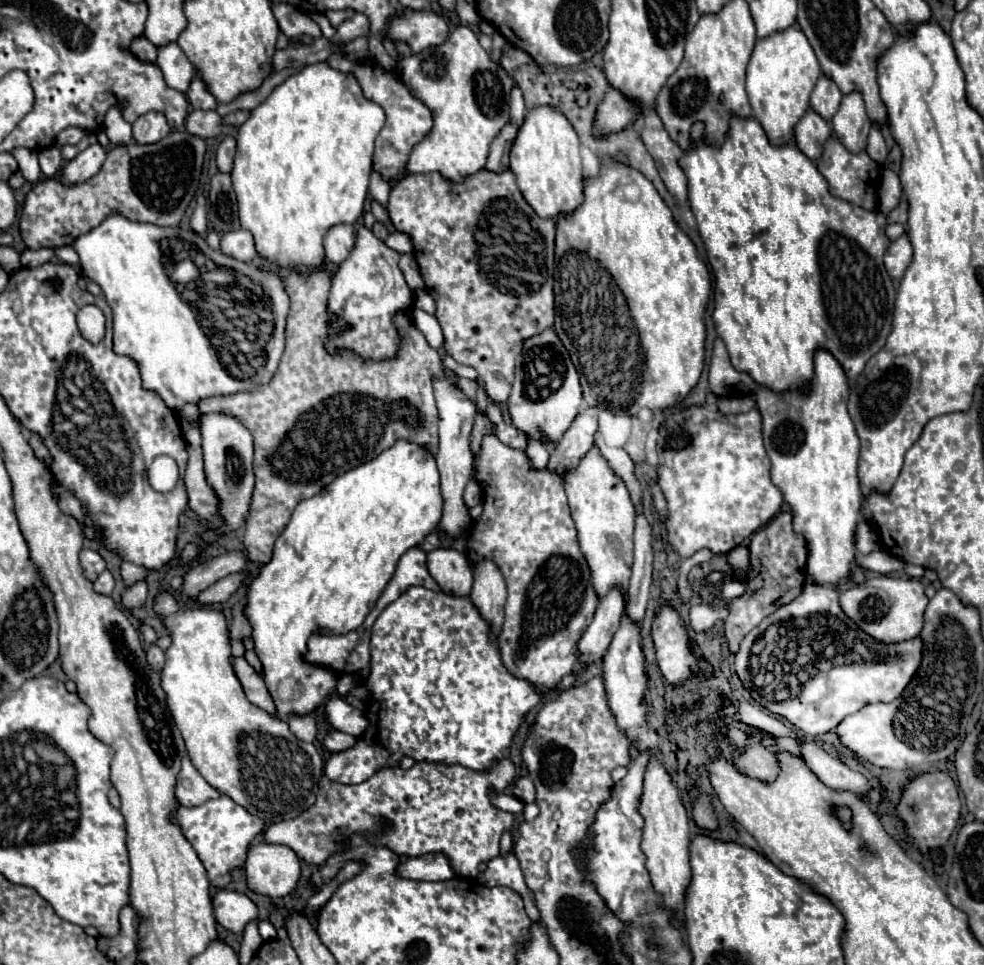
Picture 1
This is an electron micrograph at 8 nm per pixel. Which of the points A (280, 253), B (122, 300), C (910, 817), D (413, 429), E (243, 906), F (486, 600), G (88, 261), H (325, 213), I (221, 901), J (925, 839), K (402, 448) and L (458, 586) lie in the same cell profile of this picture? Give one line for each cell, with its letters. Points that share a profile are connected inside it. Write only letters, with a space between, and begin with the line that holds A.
A H
B G
C J
D
E I
F
K
L

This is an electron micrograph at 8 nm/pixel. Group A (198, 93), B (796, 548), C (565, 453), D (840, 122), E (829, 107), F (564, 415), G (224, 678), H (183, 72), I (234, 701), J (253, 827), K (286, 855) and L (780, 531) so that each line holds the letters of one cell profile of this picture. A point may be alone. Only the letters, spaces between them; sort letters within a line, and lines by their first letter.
A
B L
C
D
E
F
G I
H
J
K

